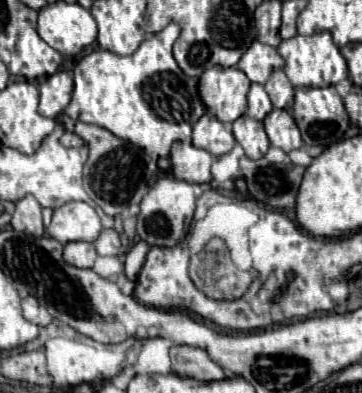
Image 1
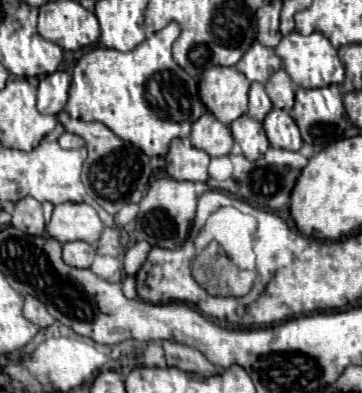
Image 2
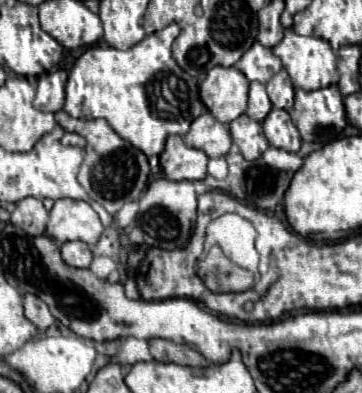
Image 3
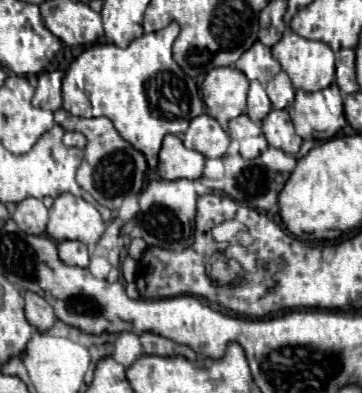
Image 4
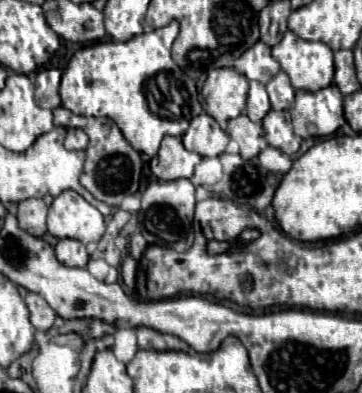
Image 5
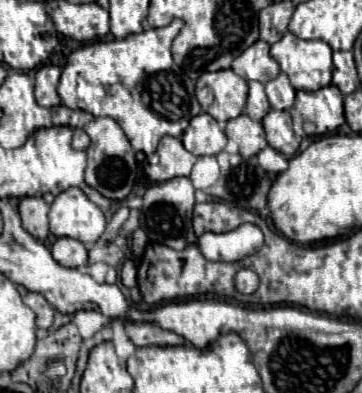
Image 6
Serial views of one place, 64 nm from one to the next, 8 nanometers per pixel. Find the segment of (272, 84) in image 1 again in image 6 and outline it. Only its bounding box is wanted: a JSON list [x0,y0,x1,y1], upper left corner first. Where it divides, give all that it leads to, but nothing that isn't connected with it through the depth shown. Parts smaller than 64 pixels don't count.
[266,72,296,110]

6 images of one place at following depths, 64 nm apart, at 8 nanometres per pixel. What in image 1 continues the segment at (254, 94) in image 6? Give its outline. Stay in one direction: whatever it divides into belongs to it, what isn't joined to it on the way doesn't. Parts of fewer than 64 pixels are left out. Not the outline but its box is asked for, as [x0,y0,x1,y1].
[248,84,272,120]

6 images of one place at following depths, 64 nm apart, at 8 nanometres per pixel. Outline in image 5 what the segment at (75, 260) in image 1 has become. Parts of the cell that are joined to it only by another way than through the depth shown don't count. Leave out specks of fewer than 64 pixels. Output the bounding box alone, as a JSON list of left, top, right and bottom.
[54,240,88,268]

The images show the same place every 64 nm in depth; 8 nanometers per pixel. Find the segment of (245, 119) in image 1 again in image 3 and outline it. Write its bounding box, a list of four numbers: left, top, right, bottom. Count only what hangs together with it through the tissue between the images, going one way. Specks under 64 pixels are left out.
[230,114,270,160]

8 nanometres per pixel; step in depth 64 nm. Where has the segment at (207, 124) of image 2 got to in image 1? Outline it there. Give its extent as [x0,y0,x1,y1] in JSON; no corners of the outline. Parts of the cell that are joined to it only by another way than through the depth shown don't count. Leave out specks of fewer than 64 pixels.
[192,112,236,156]

